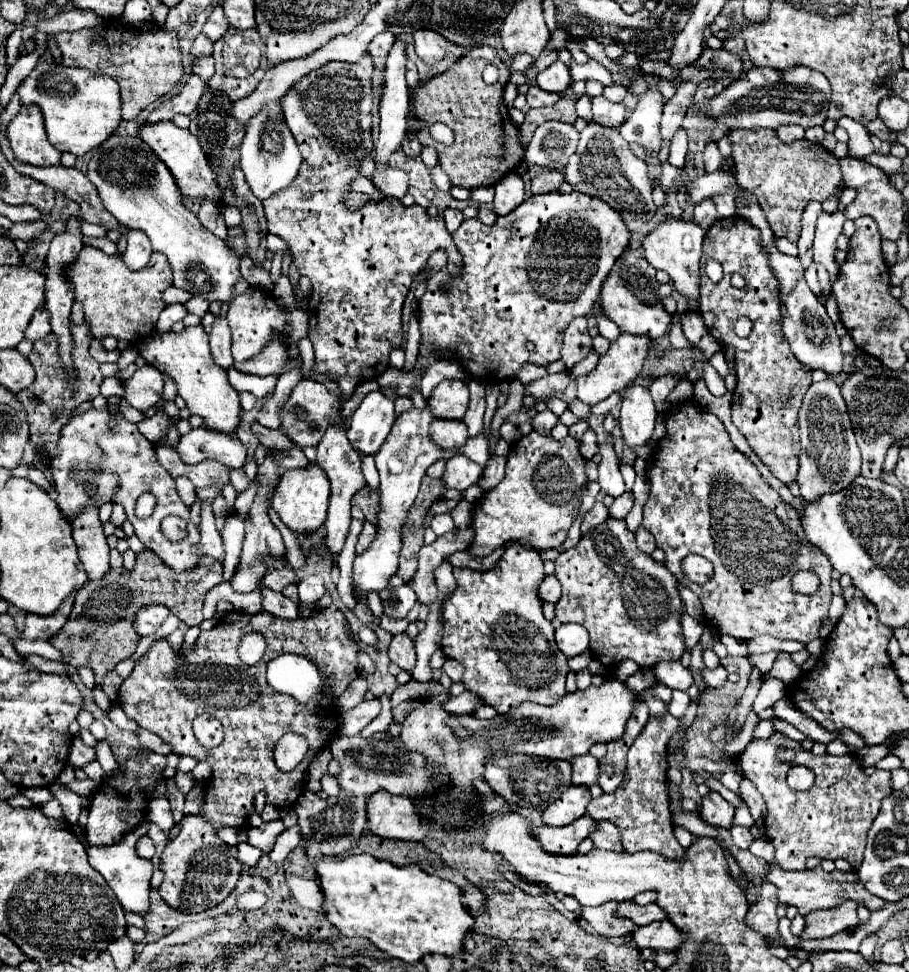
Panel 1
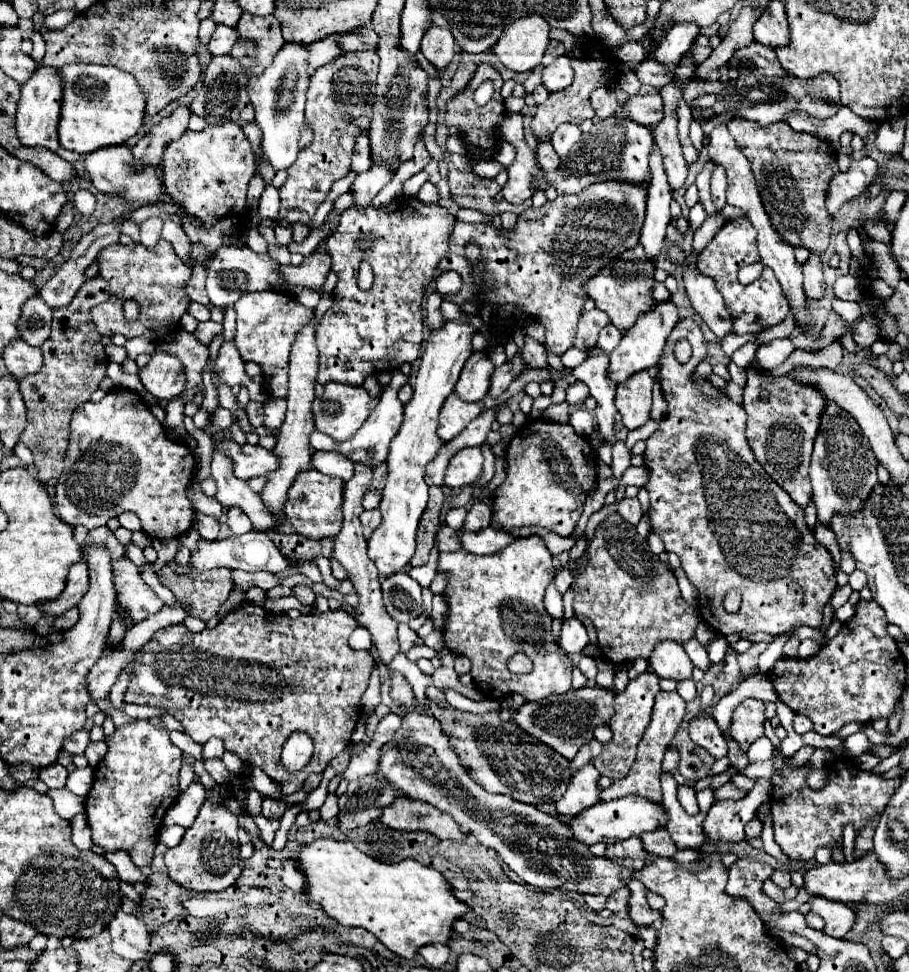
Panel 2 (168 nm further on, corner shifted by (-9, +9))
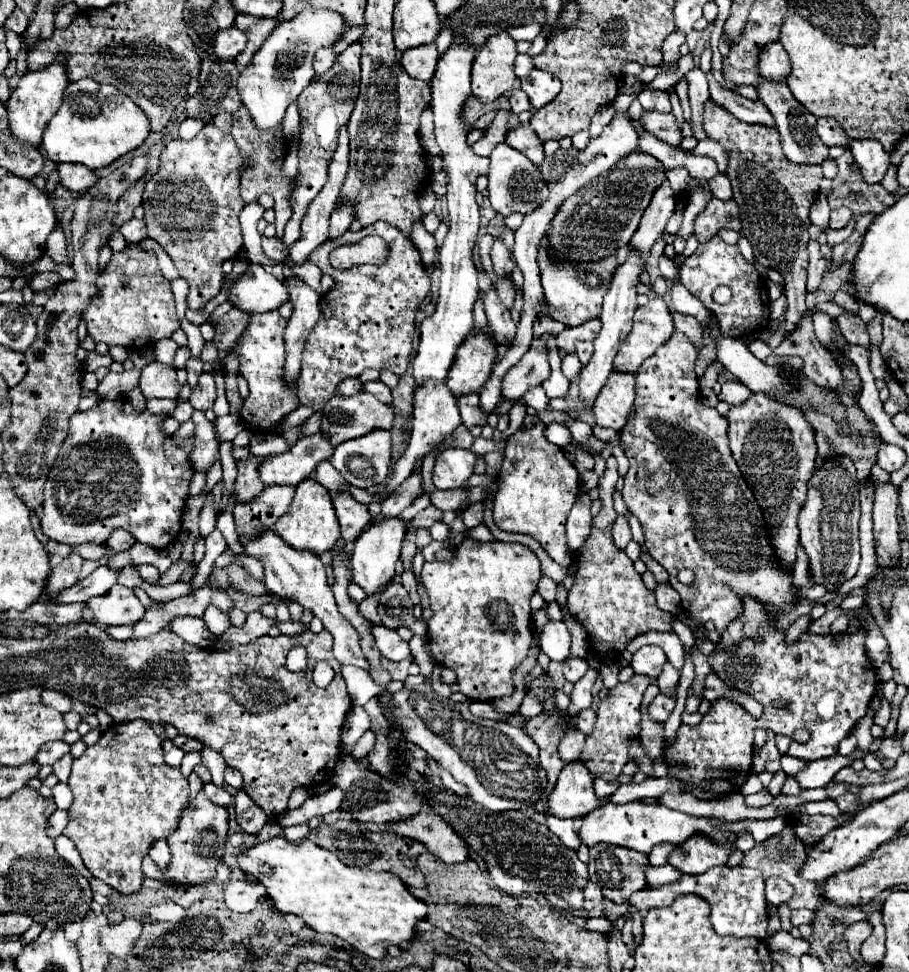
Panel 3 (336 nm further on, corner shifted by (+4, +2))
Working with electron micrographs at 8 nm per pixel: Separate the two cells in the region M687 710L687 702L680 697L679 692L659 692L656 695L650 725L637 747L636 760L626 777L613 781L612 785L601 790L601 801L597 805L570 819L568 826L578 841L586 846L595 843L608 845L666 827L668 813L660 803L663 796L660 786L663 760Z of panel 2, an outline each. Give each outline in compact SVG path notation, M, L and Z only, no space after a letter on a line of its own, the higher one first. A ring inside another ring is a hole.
M659 692L656 695L652 719L637 747L637 757L632 768L626 777L613 781L612 785L601 790L602 801L610 802L629 795L639 795L639 797L650 799L654 803L662 802L663 792L660 779L663 772L664 756L677 729L683 723L687 710L687 702L684 702L684 699L680 697L679 692Z
M629 795L610 802L601 800L597 805L592 805L570 819L568 826L573 830L574 837L586 846L595 845L595 843L608 845L630 839L630 837L639 837L644 833L658 831L666 827L668 820L668 813L661 803L654 803L639 795Z

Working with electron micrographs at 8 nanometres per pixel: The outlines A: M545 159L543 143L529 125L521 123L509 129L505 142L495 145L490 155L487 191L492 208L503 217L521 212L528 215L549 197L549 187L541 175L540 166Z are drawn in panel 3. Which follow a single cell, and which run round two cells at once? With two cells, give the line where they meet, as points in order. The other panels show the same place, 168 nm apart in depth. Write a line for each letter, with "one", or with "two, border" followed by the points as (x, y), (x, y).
A: two, border (505, 142), (523, 153), (539, 167)

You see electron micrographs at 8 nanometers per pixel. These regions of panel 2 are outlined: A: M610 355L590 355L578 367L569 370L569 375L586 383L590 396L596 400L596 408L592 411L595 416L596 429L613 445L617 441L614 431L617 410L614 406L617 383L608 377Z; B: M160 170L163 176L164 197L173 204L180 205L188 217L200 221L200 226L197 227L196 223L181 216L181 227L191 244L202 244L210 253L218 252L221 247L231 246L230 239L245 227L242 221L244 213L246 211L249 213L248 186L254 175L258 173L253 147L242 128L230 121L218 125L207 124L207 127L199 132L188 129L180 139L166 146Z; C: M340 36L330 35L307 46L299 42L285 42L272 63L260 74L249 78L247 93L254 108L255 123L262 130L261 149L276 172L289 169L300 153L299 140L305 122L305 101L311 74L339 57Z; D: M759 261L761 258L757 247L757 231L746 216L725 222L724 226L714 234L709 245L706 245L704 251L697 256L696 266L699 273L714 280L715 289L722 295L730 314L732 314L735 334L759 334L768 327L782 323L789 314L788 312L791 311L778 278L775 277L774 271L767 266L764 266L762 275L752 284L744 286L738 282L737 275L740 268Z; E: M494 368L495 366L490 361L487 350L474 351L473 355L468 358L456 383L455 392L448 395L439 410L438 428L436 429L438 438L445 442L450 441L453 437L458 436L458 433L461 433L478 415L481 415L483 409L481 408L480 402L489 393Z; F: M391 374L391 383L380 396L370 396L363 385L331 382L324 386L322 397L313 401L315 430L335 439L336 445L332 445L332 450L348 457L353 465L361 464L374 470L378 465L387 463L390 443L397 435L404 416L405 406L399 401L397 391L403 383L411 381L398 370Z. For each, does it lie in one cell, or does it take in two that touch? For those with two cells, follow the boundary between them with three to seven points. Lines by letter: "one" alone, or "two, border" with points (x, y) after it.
A: one
B: one
C: two, border (307, 46), (308, 70), (310, 74)
D: one
E: two, border (454, 392), (466, 401), (477, 401), (479, 403)
F: two, border (379, 396), (376, 406), (361, 426), (349, 438), (336, 441)

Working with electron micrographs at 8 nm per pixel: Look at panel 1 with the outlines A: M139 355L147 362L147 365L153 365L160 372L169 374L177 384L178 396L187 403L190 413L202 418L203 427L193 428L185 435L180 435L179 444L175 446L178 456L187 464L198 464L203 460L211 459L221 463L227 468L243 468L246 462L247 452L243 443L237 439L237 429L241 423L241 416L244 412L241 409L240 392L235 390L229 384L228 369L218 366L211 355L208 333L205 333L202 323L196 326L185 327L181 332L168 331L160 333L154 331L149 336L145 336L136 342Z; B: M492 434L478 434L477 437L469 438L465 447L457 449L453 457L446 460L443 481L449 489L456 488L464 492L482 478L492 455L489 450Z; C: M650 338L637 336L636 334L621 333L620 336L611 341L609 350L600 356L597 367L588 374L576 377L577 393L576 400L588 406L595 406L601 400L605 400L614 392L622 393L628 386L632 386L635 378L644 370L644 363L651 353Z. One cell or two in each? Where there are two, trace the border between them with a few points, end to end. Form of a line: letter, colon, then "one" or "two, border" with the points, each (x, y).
A: two, border (203, 427), (229, 435), (236, 435)
B: two, border (455, 452), (466, 455), (483, 469)
C: one

